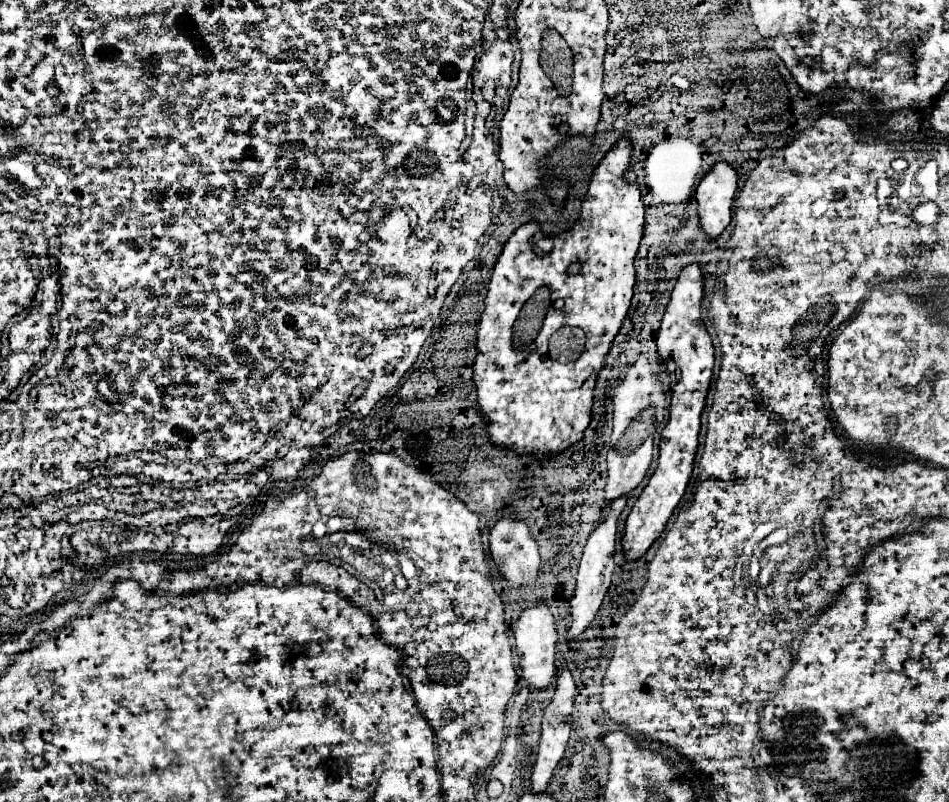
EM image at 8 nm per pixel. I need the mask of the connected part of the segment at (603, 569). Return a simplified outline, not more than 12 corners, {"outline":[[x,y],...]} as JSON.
{"outline":[[627,498],[589,536],[569,600],[575,640],[595,620],[611,586],[617,518]]}

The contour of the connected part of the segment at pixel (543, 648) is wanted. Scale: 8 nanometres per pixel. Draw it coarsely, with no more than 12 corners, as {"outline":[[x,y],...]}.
{"outline":[[547,606],[523,610],[515,634],[531,690],[551,686],[557,630]]}

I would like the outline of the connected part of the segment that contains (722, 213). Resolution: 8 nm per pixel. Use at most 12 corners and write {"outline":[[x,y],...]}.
{"outline":[[715,164],[697,186],[699,226],[717,240],[731,222],[737,172]]}

